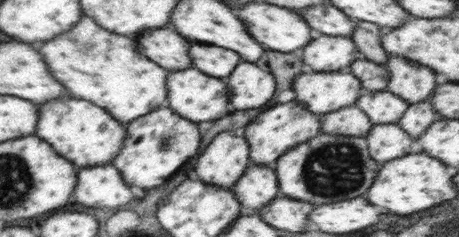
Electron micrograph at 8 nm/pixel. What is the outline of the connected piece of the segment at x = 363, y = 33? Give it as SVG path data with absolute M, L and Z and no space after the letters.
M355 21L355 31L350 38L357 44L365 58L377 64L386 64L389 54L382 48L381 36L384 29L367 21Z

